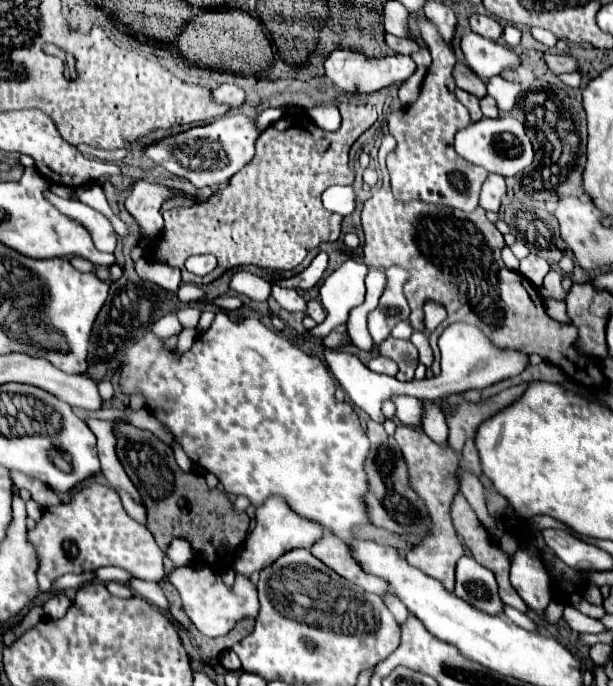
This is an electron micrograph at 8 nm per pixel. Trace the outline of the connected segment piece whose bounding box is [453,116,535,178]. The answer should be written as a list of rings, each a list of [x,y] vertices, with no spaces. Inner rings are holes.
[[[513,116],[495,118],[495,120],[491,120],[491,118],[481,118],[479,122],[473,122],[473,124],[469,124],[467,128],[459,130],[459,132],[455,134],[455,142],[453,142],[453,146],[455,146],[455,152],[457,152],[461,158],[465,158],[467,162],[485,168],[487,172],[501,174],[501,176],[505,176],[505,178],[515,176],[517,172],[521,172],[521,170],[525,170],[527,166],[531,166],[531,162],[533,162],[533,158],[535,158],[533,146],[531,146],[531,142],[529,142],[527,134],[525,134],[523,124],[517,122]],[[503,132],[513,132],[513,134],[519,138],[519,142],[521,142],[521,154],[519,154],[517,158],[501,158],[501,156],[495,152],[495,148],[493,148],[493,140],[495,140],[499,134],[503,134]]]

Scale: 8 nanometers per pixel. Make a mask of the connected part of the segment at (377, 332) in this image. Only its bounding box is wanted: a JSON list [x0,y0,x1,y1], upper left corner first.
[369,266,409,344]

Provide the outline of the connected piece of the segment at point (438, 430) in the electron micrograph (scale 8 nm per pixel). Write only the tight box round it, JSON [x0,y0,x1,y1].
[421,402,447,444]

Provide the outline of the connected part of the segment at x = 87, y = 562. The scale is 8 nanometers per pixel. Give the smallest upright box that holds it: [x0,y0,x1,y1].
[29,482,165,592]

